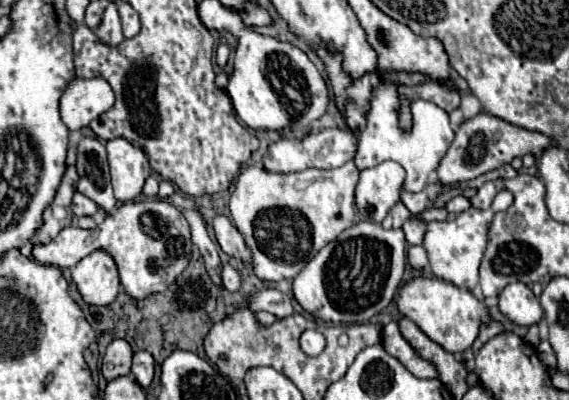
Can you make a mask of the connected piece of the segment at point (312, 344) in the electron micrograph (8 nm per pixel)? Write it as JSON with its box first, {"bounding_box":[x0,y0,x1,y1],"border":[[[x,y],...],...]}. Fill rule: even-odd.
{"bounding_box":[301,331,325,356],"border":[[[305,331],[301,335],[301,349],[309,356],[319,355],[325,348],[325,337],[319,331]]]}

